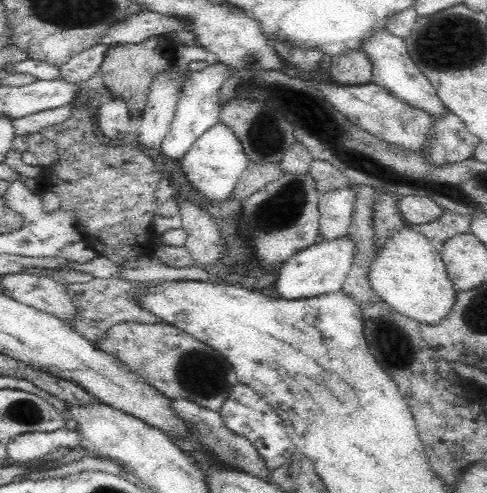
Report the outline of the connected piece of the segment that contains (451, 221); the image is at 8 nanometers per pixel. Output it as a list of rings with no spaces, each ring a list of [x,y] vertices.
[[[444,209],[436,220],[409,225],[409,227],[421,232],[430,241],[430,244],[440,251],[449,238],[470,231],[470,217]]]

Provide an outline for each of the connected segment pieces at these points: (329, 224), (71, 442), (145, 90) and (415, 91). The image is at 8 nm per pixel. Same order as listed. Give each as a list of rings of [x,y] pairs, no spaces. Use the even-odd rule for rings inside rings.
[[[352,184],[319,194],[319,239],[324,241],[348,235],[356,203]]]
[[[65,426],[52,432],[18,434],[8,442],[7,456],[18,463],[46,460],[52,458],[52,452],[62,447],[67,449],[79,447],[79,436],[75,430]]]
[[[151,36],[138,44],[118,44],[108,47],[104,53],[104,60],[99,69],[102,70],[104,83],[108,89],[107,98],[121,98],[126,102],[130,116],[139,119],[145,109],[145,104],[149,95],[152,81],[158,73],[167,73],[175,64],[176,41],[168,36]]]
[[[388,29],[379,30],[367,41],[363,42],[361,49],[368,55],[372,62],[372,80],[378,86],[384,87],[392,96],[399,98],[408,105],[427,112],[432,118],[440,118],[448,111],[445,104],[440,100],[432,83],[422,74],[422,71],[410,58],[405,39],[394,36]]]

